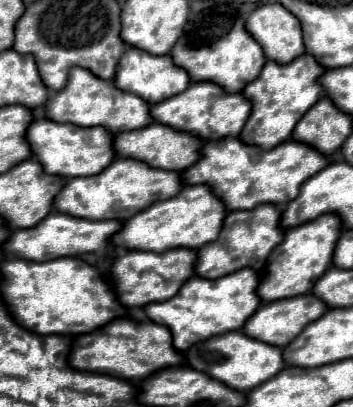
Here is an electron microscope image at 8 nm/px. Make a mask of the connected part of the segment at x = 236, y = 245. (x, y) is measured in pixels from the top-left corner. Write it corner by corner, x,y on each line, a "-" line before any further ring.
260,204
254,210
228,212
218,240
198,250
196,276
214,280
226,274
234,274
242,268
252,268
254,262
264,262
264,258
272,254
272,246
276,246
276,242
284,238
284,230
280,230
276,222
280,222
280,208
276,208
274,204

